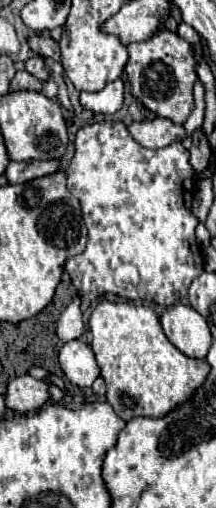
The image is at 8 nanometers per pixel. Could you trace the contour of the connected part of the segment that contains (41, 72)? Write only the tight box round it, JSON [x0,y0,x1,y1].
[26,55,48,81]

